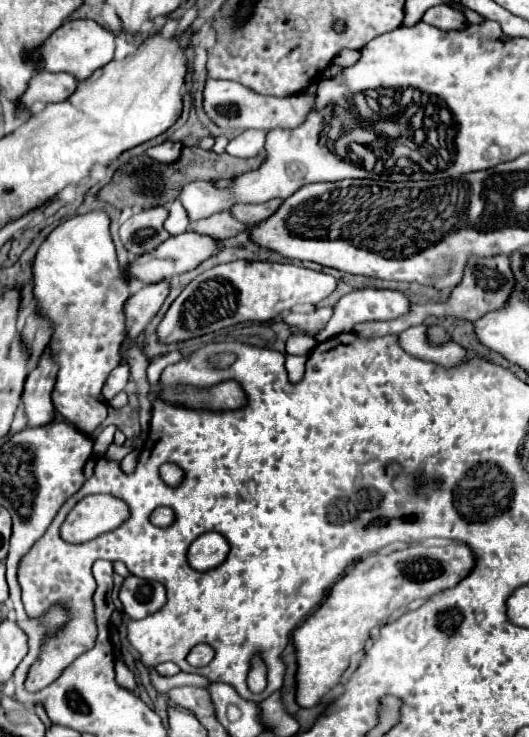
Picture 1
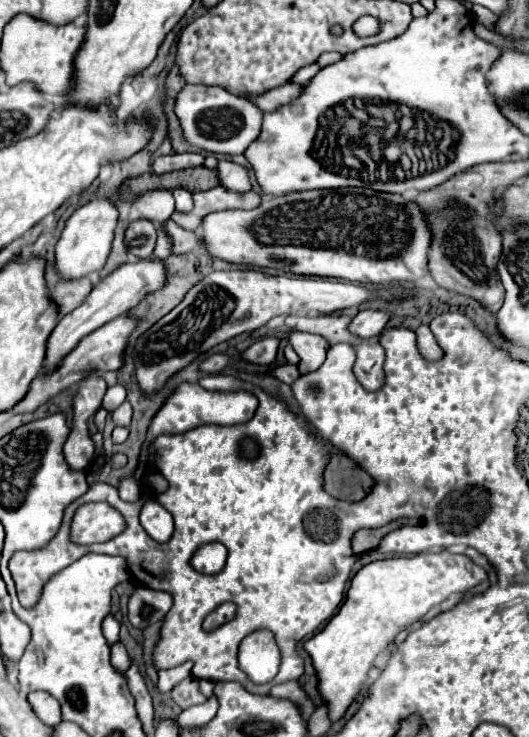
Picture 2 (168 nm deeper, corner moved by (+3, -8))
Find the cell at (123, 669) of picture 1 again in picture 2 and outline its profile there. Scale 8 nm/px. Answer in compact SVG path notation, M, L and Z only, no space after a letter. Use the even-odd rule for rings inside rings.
M122 643L112 645L112 657L110 657L110 661L112 661L112 665L114 665L114 669L116 669L118 673L124 675L124 673L128 671L128 667L130 667L130 657L128 657L128 653L126 653L126 649L124 649Z

